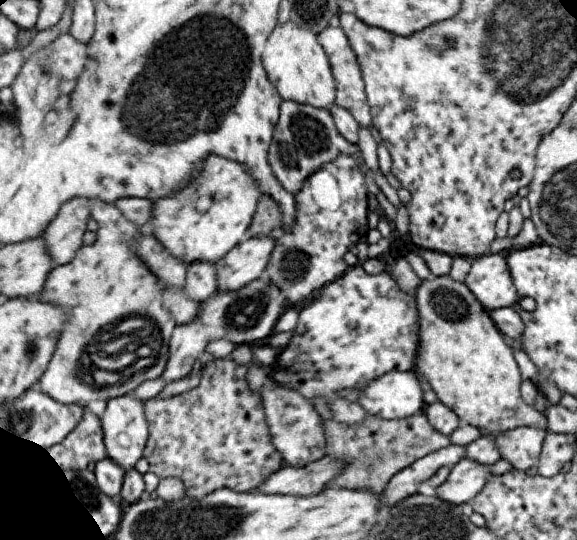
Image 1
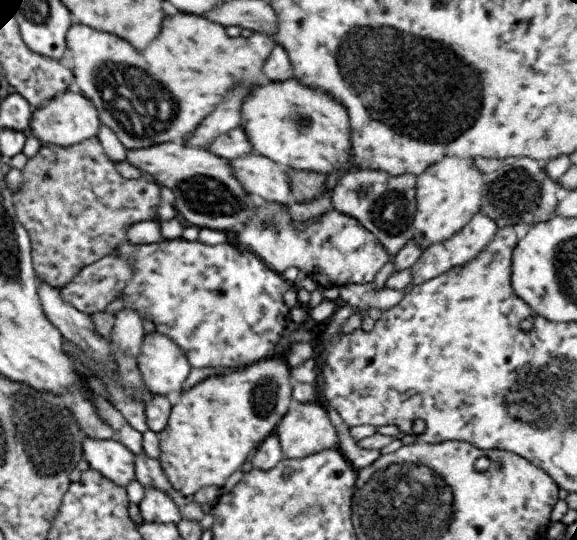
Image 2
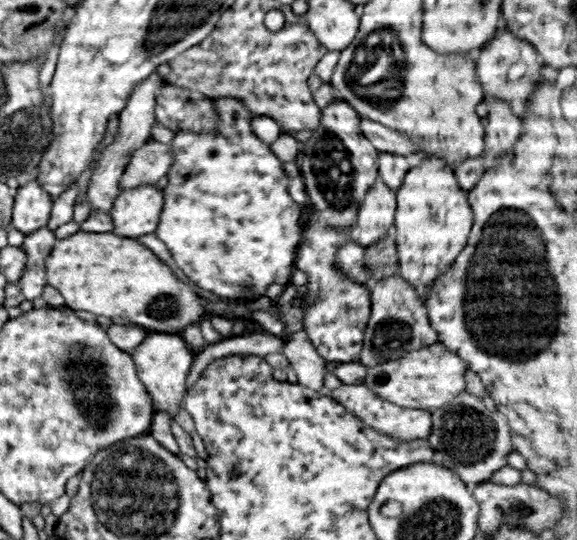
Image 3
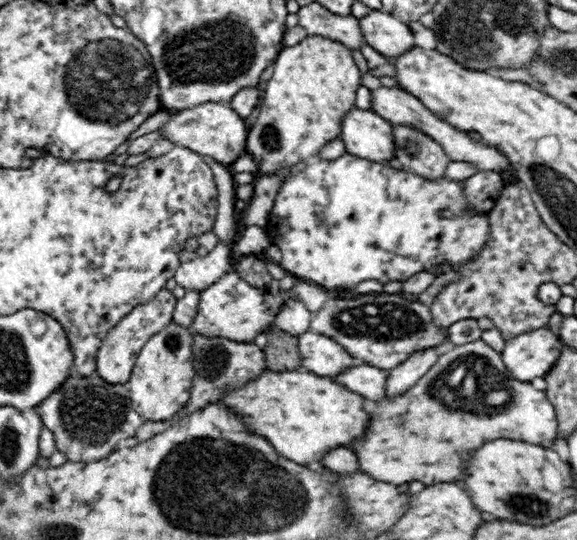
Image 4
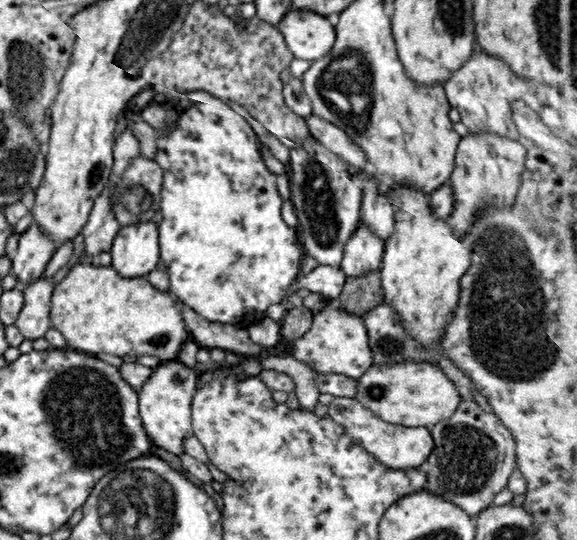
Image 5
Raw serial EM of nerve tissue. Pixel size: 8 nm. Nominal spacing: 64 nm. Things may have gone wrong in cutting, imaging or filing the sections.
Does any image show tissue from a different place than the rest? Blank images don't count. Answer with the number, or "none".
none

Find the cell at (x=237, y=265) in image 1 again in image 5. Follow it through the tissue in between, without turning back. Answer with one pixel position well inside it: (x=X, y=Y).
(x=363, y=254)

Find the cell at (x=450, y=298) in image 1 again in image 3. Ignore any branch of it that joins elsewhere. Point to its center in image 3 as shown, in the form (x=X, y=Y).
(x=102, y=273)

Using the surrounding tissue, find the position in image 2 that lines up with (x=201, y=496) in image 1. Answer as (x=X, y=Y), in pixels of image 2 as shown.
(x=19, y=219)

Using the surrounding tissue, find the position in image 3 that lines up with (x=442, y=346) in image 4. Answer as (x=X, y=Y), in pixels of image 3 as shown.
(x=343, y=111)

